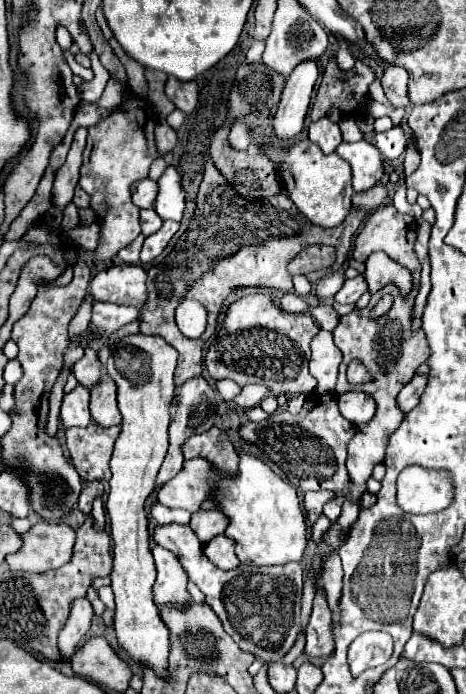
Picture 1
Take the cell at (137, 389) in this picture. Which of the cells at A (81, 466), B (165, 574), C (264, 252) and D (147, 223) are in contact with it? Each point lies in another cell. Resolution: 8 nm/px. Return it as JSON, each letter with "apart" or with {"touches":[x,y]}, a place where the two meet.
{"A":{"touches":[111,454]},"B":{"touches":[155,578]},"C":{"touches":[171,346]},"D":"apart"}

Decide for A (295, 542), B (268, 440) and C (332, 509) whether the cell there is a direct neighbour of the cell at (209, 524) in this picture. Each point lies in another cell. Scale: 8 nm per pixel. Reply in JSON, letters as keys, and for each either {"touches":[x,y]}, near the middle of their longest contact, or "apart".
{"A":{"touches":[228,519]},"B":"apart","C":"apart"}

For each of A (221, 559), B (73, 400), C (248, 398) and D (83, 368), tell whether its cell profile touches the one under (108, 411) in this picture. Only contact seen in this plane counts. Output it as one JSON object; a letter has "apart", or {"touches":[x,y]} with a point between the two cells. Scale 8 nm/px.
{"A":"apart","B":{"touches":[88,403]},"C":"apart","D":{"touches":[96,382]}}

